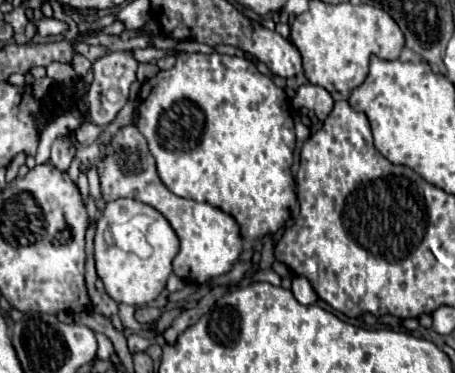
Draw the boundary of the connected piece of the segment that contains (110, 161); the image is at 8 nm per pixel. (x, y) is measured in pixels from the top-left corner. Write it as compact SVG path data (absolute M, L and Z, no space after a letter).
M136 126L122 128L122 134L106 146L104 160L98 164L98 172L106 202L116 198L138 198L166 216L166 220L172 224L174 232L180 238L180 254L174 258L172 264L176 276L180 276L182 280L204 284L206 280L218 278L232 270L234 262L242 254L242 234L238 222L230 214L222 212L220 208L208 202L196 202L172 194L158 178L156 164L148 152L146 138L138 132Z

